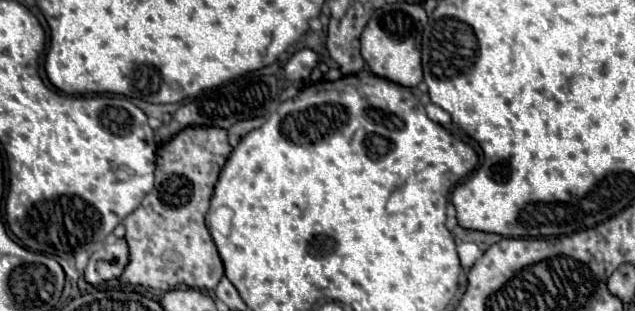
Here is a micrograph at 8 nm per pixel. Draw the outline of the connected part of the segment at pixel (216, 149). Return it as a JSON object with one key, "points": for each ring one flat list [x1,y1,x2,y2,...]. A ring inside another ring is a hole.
{"points":[[186,127,170,143,166,143,158,149,156,187,152,193,148,193,144,197,142,207,132,211,124,219,126,241,130,247,130,263,120,277,122,283,154,287,154,289,162,289,162,291,174,289,182,283,188,287,200,287,206,291,212,291,218,285,218,281,224,275,224,267,222,267,218,249,210,237,210,231,204,223,204,217,206,217,220,169,224,167,230,153,232,153,232,147,228,143,228,133,218,127]]}

